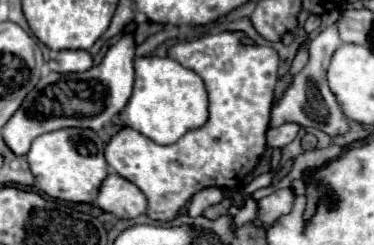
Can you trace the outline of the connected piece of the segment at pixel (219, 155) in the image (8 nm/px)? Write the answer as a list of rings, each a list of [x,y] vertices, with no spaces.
[[[220,32],[196,38],[192,42],[176,42],[168,48],[168,58],[180,62],[184,68],[194,70],[206,86],[210,96],[210,118],[204,126],[186,132],[176,144],[160,146],[152,140],[144,140],[144,136],[132,128],[122,128],[106,146],[106,162],[126,180],[132,180],[146,196],[148,210],[146,214],[152,220],[172,220],[178,210],[202,188],[218,186],[218,188],[236,188],[242,178],[248,176],[258,164],[260,156],[266,150],[266,130],[270,122],[270,110],[274,104],[274,86],[278,82],[278,54],[270,46],[246,46],[242,44],[234,32]]]

